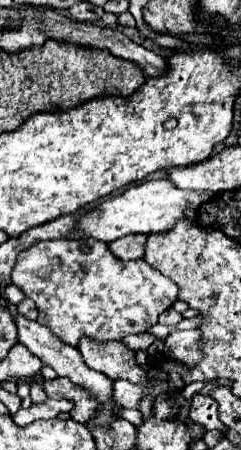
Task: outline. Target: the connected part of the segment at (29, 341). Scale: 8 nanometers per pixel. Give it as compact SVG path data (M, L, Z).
M22 315L16 317L16 327L18 327L18 341L24 343L36 357L40 357L40 361L44 365L50 365L60 377L68 377L72 383L80 385L82 389L88 389L92 393L92 397L100 397L100 401L104 401L104 413L100 413L100 417L96 417L96 425L108 425L108 421L112 419L112 413L120 413L122 411L122 407L114 403L112 381L108 377L104 377L102 373L90 369L84 363L84 357L80 357L80 351L76 347L70 347L70 345L64 345L62 341L56 341L56 337L52 337L48 327L42 327L36 321L28 321Z

